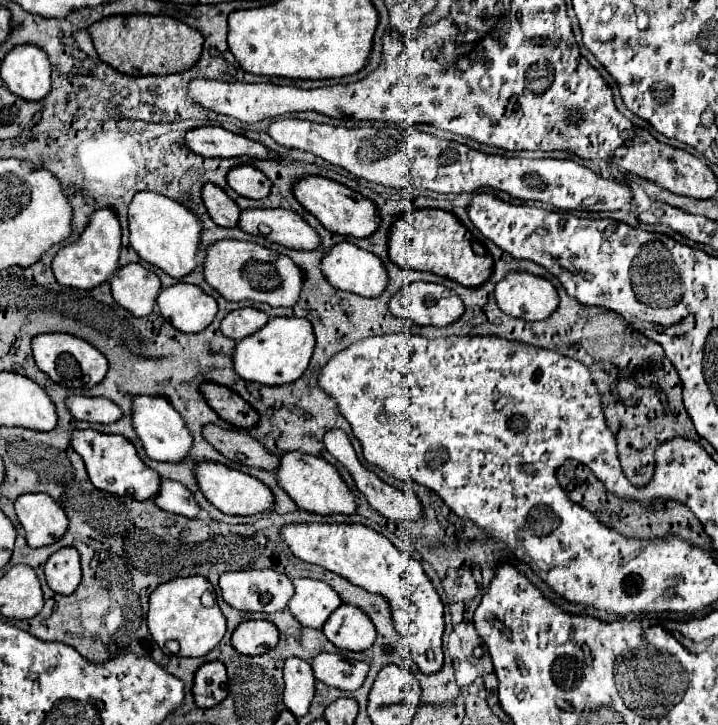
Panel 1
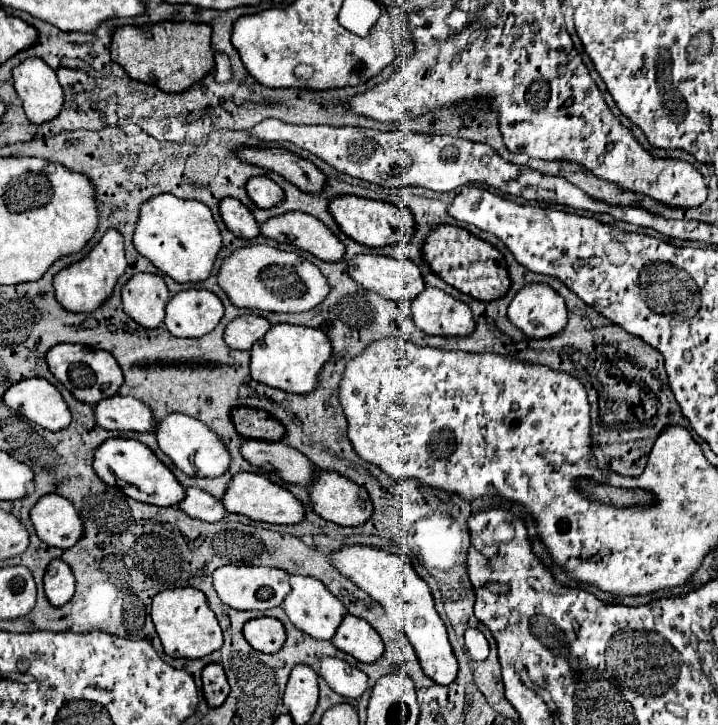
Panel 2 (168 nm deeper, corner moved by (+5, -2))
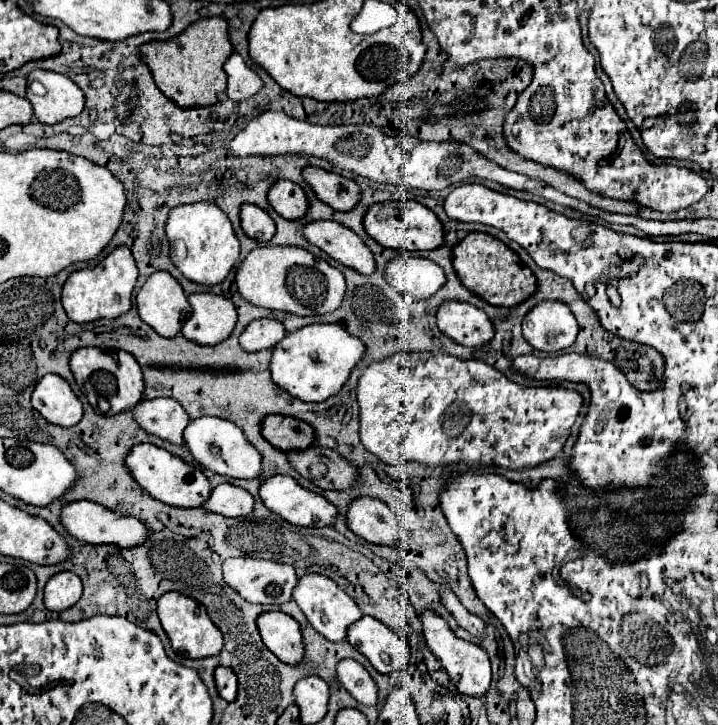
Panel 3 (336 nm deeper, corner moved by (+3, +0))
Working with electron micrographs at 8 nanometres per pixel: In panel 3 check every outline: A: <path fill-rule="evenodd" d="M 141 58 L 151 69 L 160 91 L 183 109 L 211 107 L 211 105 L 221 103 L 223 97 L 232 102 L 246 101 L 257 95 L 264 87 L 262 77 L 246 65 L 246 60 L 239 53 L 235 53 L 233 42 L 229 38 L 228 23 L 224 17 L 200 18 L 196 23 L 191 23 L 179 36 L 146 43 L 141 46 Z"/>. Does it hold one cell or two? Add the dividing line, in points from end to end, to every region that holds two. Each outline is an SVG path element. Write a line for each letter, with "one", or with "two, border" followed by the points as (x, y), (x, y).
A: two, border (234, 53), (223, 65), (223, 70), (226, 73), (225, 96)

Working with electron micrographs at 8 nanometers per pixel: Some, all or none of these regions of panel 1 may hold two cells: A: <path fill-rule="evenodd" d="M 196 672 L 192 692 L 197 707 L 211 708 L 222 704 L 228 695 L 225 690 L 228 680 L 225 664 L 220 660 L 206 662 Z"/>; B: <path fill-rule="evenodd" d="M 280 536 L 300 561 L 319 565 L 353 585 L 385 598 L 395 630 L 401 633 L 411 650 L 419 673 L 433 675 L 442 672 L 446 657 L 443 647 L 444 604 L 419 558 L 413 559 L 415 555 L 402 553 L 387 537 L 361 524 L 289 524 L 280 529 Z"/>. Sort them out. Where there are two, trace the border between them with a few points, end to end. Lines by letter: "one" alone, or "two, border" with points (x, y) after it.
A: one
B: one

